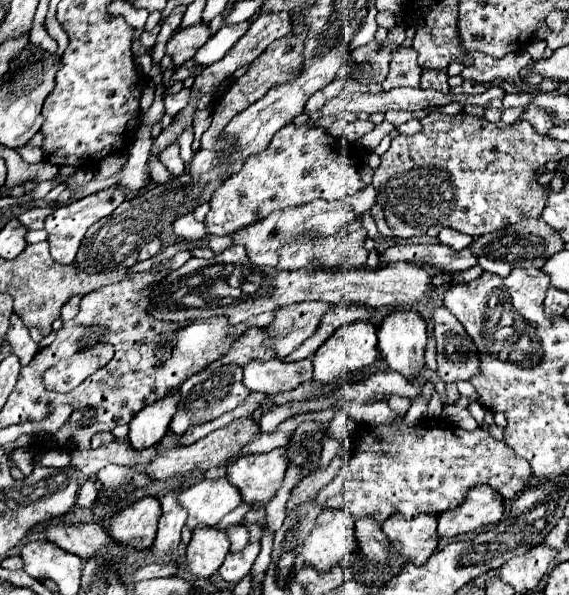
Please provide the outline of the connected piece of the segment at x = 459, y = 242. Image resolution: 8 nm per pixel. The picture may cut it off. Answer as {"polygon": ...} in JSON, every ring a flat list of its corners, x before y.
{"polygon":[[444,228,444,230,438,234,438,238,440,238,442,244,446,244,446,246,450,246,450,248,454,248,454,250,462,250,462,248,466,248,466,246,474,240,472,236,466,236,466,234,462,234,462,232,454,232,454,230,450,230,450,228]]}

